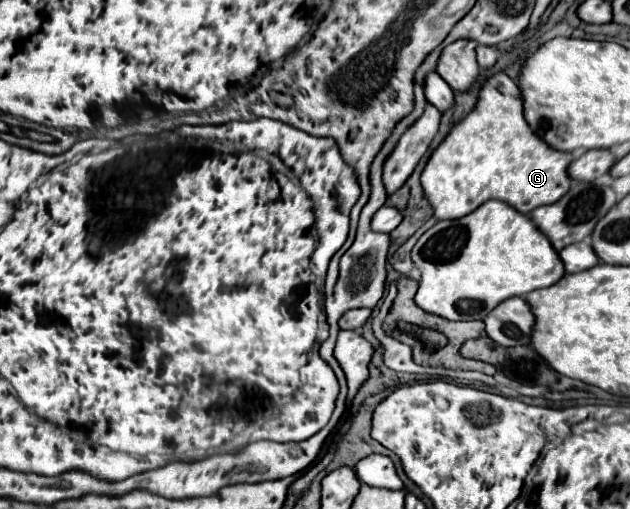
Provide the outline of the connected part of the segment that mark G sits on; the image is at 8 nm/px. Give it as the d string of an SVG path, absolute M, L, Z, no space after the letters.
M500 71L488 77L488 81L480 89L476 107L460 123L456 123L446 135L446 139L432 151L420 181L436 219L460 219L472 213L488 199L504 201L520 213L528 215L536 207L556 203L558 199L562 199L562 195L566 195L572 183L568 175L570 161L570 153L550 149L538 135L532 133L522 115L522 97L518 85L506 73Z

